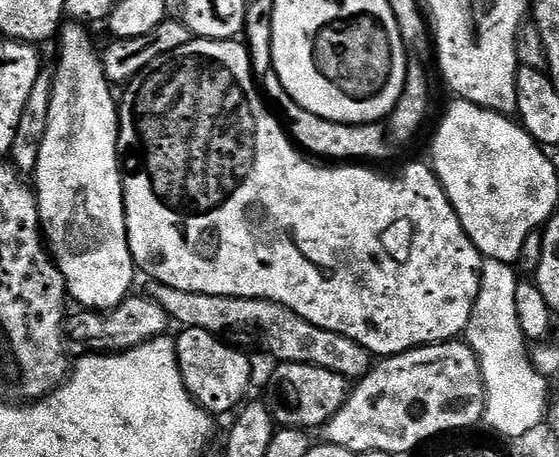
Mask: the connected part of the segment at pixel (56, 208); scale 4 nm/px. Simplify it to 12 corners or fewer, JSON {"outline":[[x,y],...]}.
{"outline":[[80,24],[58,35],[34,173],[77,307],[138,278],[118,98]]}

